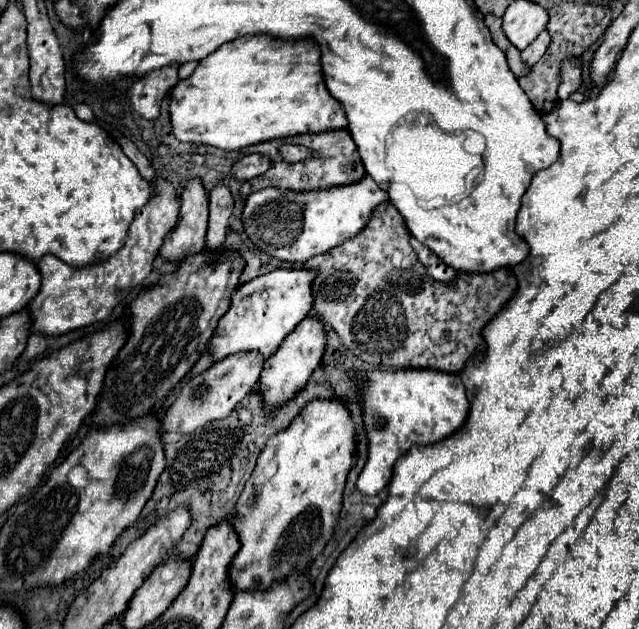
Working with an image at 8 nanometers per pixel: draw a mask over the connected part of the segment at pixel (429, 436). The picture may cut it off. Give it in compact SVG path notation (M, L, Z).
M398 369L398 371L348 371L352 379L358 381L360 385L360 405L362 405L362 419L364 419L364 429L368 437L368 461L364 469L358 475L356 487L366 493L366 495L376 495L382 491L390 477L392 477L392 465L394 461L404 455L406 451L406 441L410 445L430 445L436 443L450 433L454 433L466 419L468 415L468 399L464 385L458 375L436 371L436 369Z

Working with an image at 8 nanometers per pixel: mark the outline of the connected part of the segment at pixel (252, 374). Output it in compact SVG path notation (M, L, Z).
M252 351L252 353L236 353L230 355L228 359L222 359L214 363L210 369L204 373L192 377L178 393L174 403L166 409L162 417L162 431L164 433L194 433L196 429L212 423L226 419L234 407L252 391L252 387L258 383L260 371L262 371L264 359Z

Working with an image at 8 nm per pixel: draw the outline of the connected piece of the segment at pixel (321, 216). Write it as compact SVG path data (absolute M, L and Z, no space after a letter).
M364 177L356 185L328 191L294 193L282 189L262 189L246 199L242 225L248 239L262 253L280 261L304 263L310 257L322 255L358 235L368 225L372 211L384 201L388 201L386 191L382 191L370 177Z

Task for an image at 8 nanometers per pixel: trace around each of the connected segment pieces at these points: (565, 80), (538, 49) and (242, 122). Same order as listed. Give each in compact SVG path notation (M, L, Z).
M570 59L562 63L562 83L558 87L558 99L568 99L580 87L580 59Z
M542 31L542 33L536 37L536 41L530 43L530 45L522 51L522 61L524 61L526 65L534 65L534 63L546 53L548 45L550 45L550 35L548 35L548 31Z
M266 35L238 37L238 39L228 41L222 47L218 47L212 55L204 57L188 79L182 79L182 81L178 81L178 85L174 85L174 89L170 93L170 121L172 121L172 131L174 131L178 141L210 145L210 147L218 147L218 149L224 149L224 151L238 151L242 147L256 145L260 141L270 141L270 139L290 137L290 135L300 135L300 133L318 133L318 131L328 131L328 129L342 129L342 127L348 125L342 105L336 103L336 99L328 93L328 89L324 85L322 71L320 71L320 47L312 41L306 41L306 39L290 43L290 41L280 41L280 39L266 37Z

